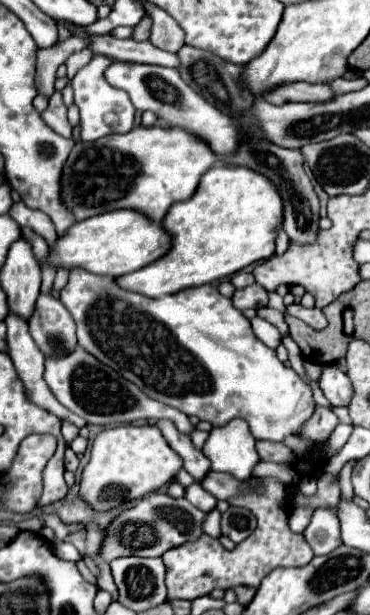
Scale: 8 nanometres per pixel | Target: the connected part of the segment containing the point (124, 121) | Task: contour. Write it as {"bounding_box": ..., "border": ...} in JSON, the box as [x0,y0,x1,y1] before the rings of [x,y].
{"bounding_box":[72,54,136,142],"border":[[[94,54],[92,62],[88,66],[84,66],[72,80],[72,88],[74,88],[74,102],[80,110],[80,138],[84,142],[92,142],[92,140],[100,140],[102,136],[114,134],[114,132],[128,132],[134,128],[134,112],[136,108],[132,106],[128,94],[124,94],[122,90],[112,88],[106,80],[104,80],[104,70],[108,68],[110,60],[102,54]]]}

